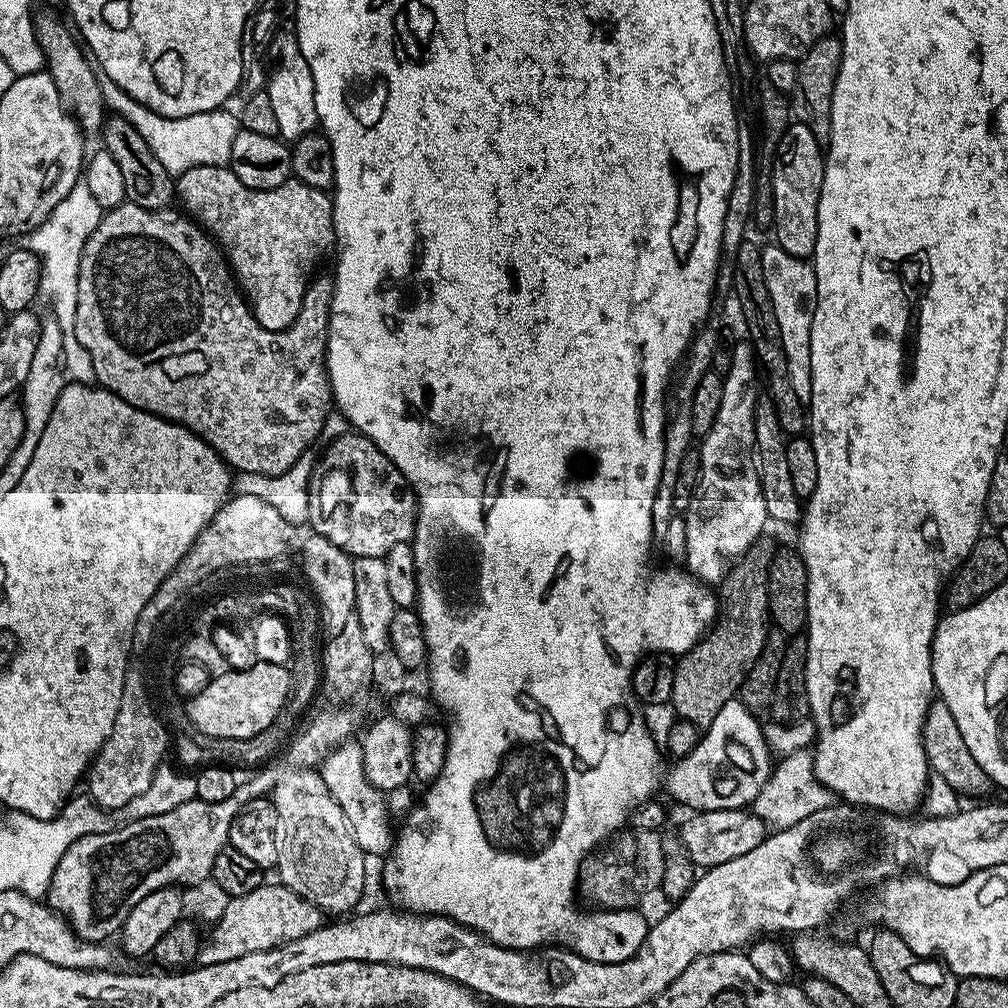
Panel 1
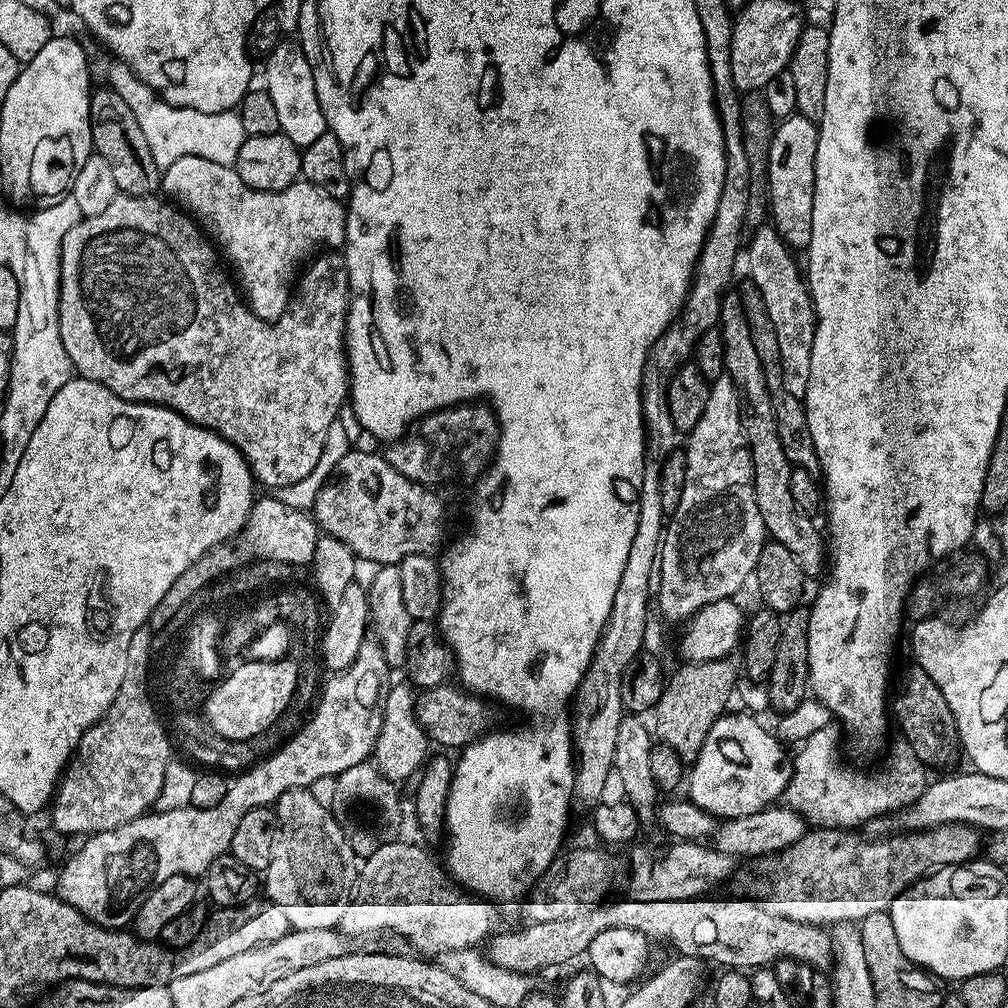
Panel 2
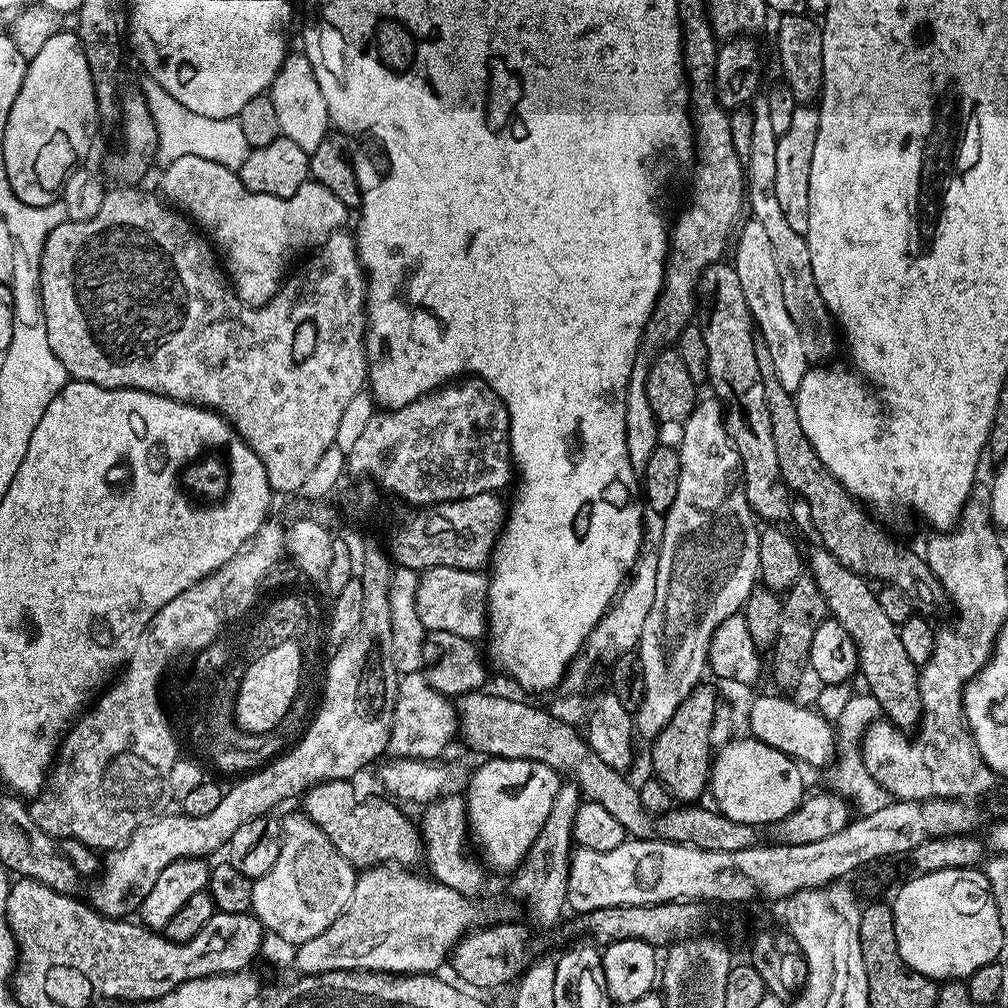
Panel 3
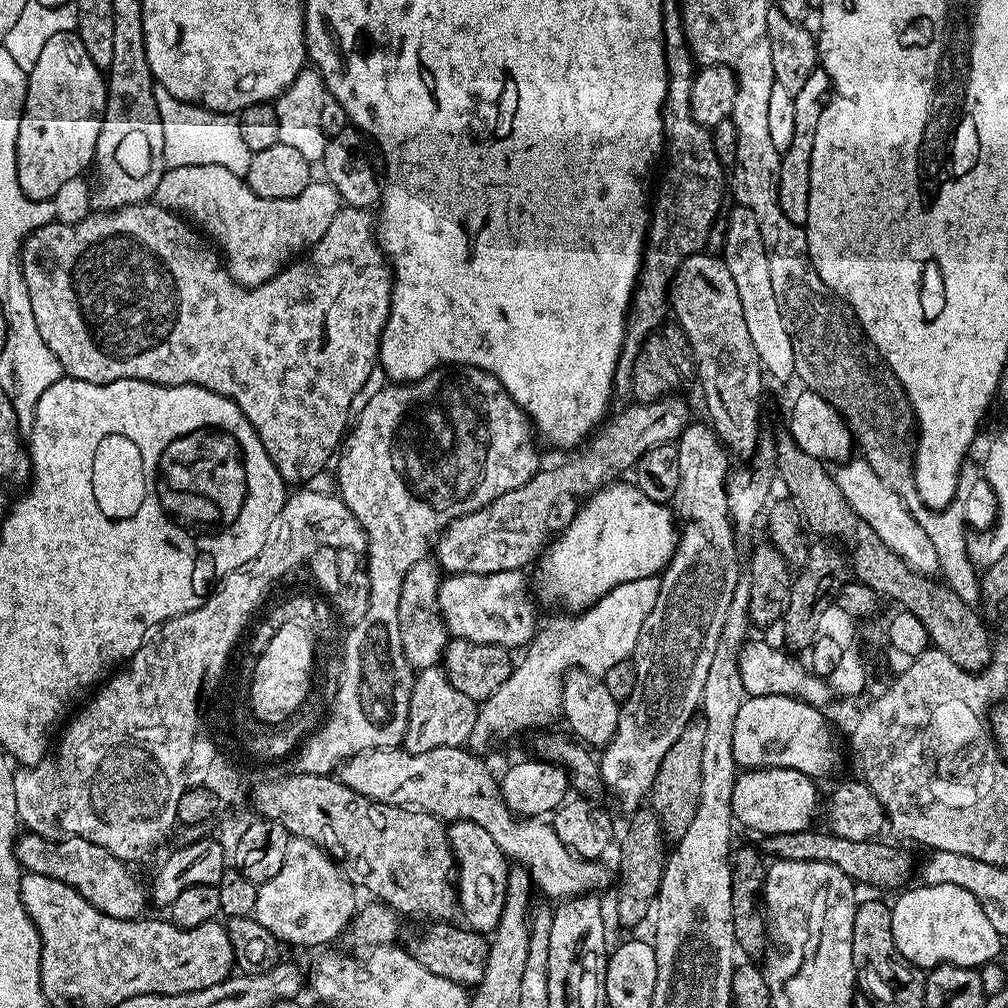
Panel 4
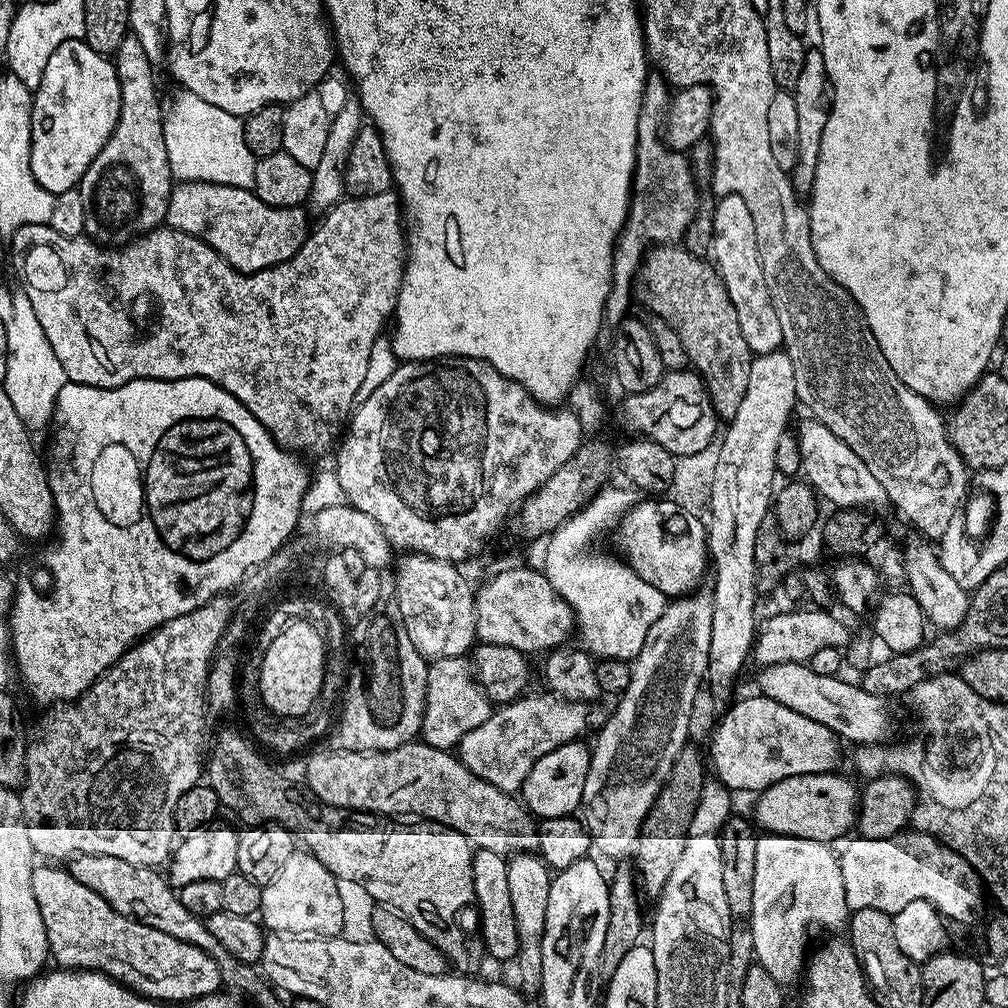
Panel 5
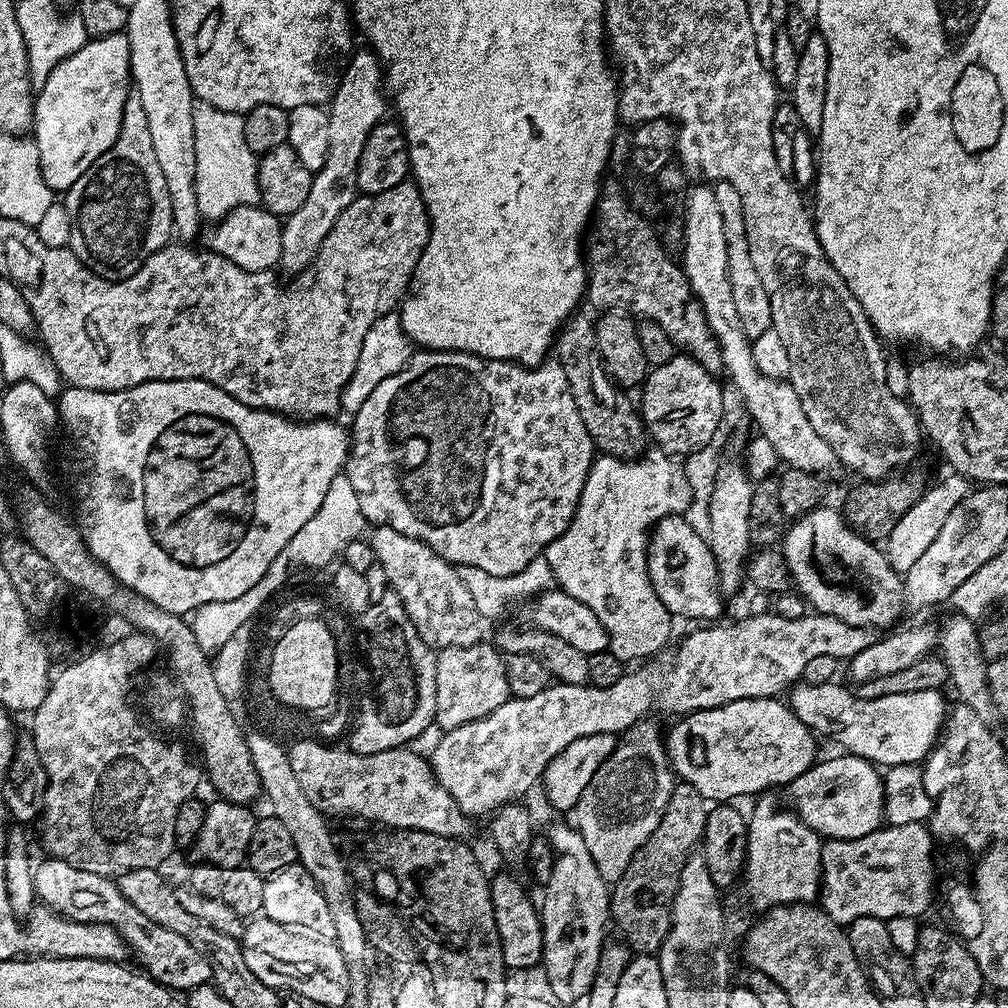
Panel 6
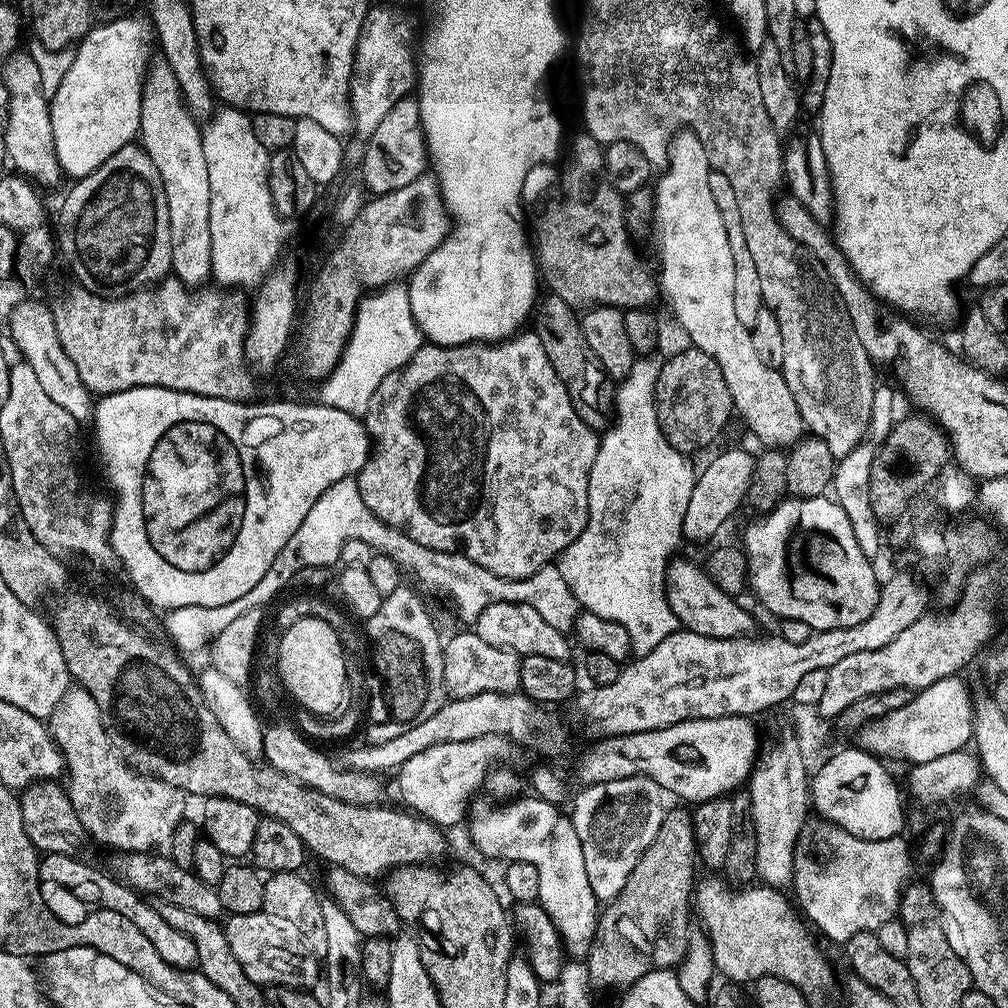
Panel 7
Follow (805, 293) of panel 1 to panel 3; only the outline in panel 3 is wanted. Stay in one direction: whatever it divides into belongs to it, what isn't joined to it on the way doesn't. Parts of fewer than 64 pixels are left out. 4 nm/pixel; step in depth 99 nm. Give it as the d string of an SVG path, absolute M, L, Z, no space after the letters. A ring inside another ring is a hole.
M754 218L743 221L734 240L736 257L730 260L731 266L738 274L739 284L746 294L759 339L770 350L770 362L774 362L774 374L778 382L782 382L782 390L795 394L798 386L802 386L802 378L806 378L810 361L802 346L802 338L794 318L790 318L790 310L786 310L786 298L782 298L782 278L778 278L778 266L774 262L774 246L770 246L770 237L762 222ZM744 224L744 229L743 228ZM737 239L737 240L736 240Z

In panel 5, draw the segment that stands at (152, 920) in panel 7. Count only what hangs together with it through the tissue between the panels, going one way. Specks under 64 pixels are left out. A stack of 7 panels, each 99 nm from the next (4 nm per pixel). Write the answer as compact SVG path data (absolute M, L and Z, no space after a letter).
M48 866L52 868L33 867L30 882L34 885L34 902L38 902L38 910L42 910L42 922L46 922L46 938L48 939L48 950L53 961L57 960L59 967L64 970L83 970L86 972L102 972L105 976L109 976L112 980L117 980L119 984L124 984L131 988L138 996L146 996L150 1000L158 1000L167 1002L167 1000L184 1000L191 1002L197 1000L202 995L210 995L221 991L220 967L214 962L214 958L210 958L210 954L206 954L198 946L182 942L178 938L170 938L170 934L162 934L162 930L154 930L154 926L146 926L137 920L126 918L122 914L118 914L110 906L110 902L106 902L106 898L102 898L98 894L94 894L94 890L90 890L90 886L82 886L82 882L78 882L78 878L74 878L67 870L60 866Z

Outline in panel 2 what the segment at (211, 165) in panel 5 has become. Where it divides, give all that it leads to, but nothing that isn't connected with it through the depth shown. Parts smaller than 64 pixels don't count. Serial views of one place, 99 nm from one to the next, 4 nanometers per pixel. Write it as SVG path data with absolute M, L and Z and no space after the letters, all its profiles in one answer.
M109 59L108 69L104 76L107 87L115 90L126 101L126 106L134 110L134 118L138 118L144 126L146 142L150 142L150 154L154 154L154 162L158 162L161 170L168 168L178 158L193 156L194 158L210 158L210 162L218 162L229 166L235 165L238 150L242 150L244 131L239 111L203 112L179 108L166 102L150 86L146 86L121 60Z

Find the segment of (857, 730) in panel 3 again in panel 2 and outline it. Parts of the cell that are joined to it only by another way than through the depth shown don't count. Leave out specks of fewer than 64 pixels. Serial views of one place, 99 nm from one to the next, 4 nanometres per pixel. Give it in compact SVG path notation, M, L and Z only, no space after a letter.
M831 720L808 736L792 760L794 771L782 798L787 807L794 809L811 825L845 830L856 828L852 826L861 827L879 816L904 811L925 792L930 783L930 776L926 774L927 767L904 736L894 736L890 762L888 766L876 771L874 778L856 774L841 764L840 736L841 725Z

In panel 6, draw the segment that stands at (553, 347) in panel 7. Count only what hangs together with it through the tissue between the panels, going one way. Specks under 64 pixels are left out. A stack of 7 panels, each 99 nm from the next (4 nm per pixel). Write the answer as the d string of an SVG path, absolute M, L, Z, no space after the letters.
M583 310L569 316L560 329L555 341L554 352L557 352L558 363L570 382L574 394L574 406L582 414L582 426L592 439L592 447L597 453L615 456L617 460L635 460L645 455L650 440L646 435L644 421L640 419L637 405L627 391L621 390L616 381L604 367L596 341L596 325L593 317L588 317Z

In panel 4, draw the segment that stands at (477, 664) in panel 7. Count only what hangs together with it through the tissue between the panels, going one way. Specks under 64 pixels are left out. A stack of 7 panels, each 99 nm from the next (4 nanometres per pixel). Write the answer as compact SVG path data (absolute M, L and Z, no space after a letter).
M435 666L415 673L410 690L410 710L402 745L410 754L426 754L426 750L459 748L468 744L478 711L477 701L471 700L450 684L443 667Z

